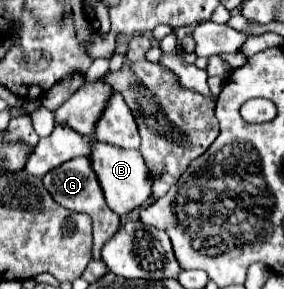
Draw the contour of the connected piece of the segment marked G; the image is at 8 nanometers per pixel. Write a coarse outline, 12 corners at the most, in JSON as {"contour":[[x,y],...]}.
{"contour":[[86,156],[42,178],[64,208],[92,218],[92,258],[118,230]]}

